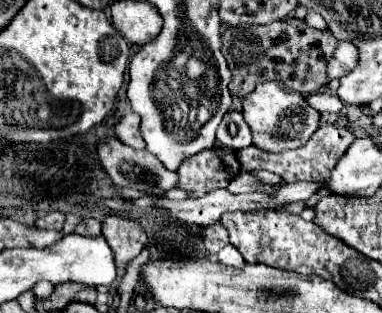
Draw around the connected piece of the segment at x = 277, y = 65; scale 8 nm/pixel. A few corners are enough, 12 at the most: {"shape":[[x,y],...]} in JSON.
{"shape":[[288,17],[222,31],[230,93],[324,91],[330,31]]}

